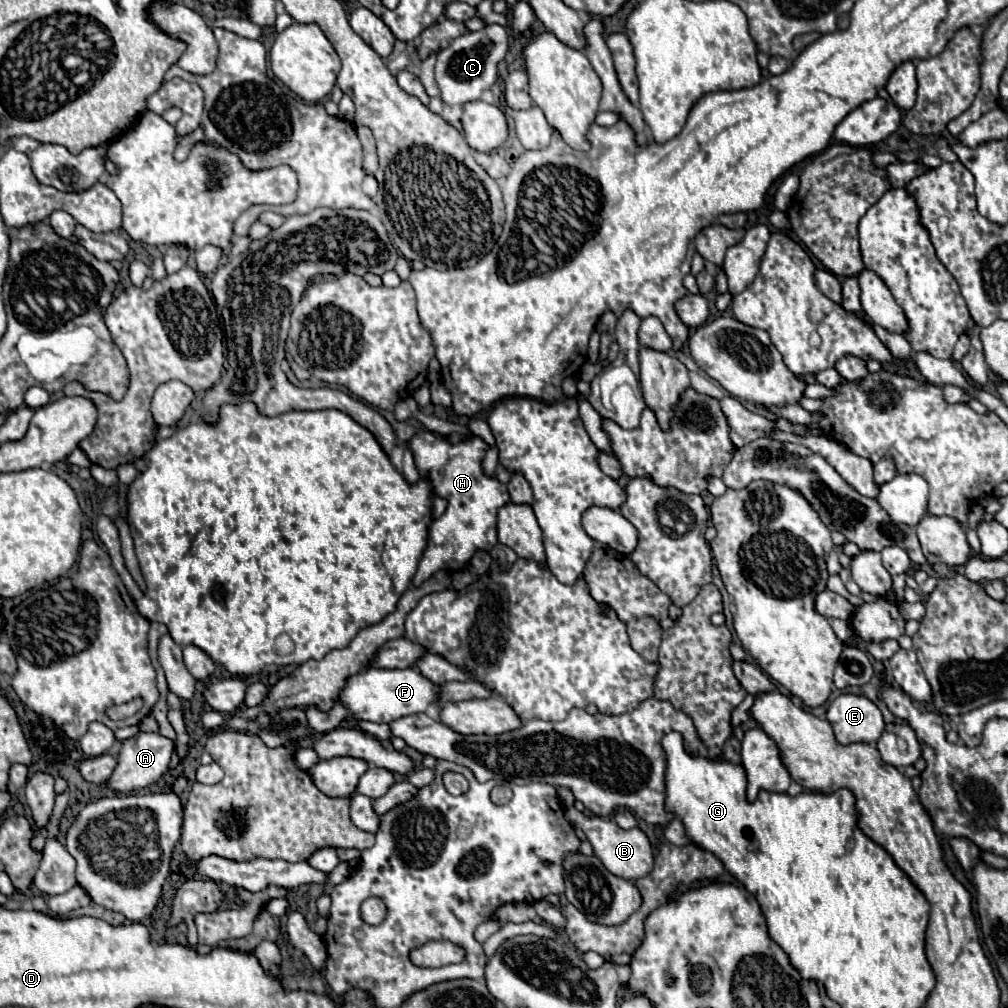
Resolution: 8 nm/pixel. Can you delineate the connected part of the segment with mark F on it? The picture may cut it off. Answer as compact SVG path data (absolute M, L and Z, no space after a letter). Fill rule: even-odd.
M366 668L354 676L348 678L346 688L340 692L340 700L348 706L348 710L358 720L368 722L394 722L410 714L424 712L432 702L440 698L442 688L434 682L430 682L418 668L406 668L406 670L382 670L382 668Z

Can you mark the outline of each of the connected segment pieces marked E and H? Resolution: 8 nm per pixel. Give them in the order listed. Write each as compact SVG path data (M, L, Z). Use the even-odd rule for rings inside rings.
M856 694L838 696L830 704L826 718L832 724L834 736L840 744L876 742L884 730L880 710L866 696Z
M422 430L410 440L410 450L414 454L414 464L420 478L430 480L434 496L448 502L446 512L428 528L428 544L412 580L412 586L420 586L438 570L458 572L466 568L478 550L488 552L498 544L498 510L510 502L510 494L506 484L482 472L482 458L488 446L478 436L472 436L460 444L450 444L444 438L438 438L434 432Z

